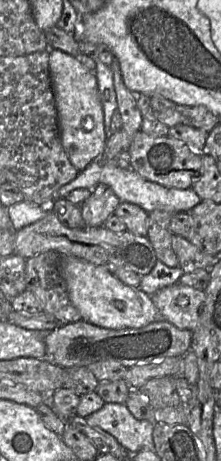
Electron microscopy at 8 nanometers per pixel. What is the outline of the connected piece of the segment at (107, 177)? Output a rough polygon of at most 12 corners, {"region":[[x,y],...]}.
{"region":[[128,151],[99,158],[58,189],[110,187],[120,202],[148,213],[190,212],[192,188],[167,188],[130,168]]}

